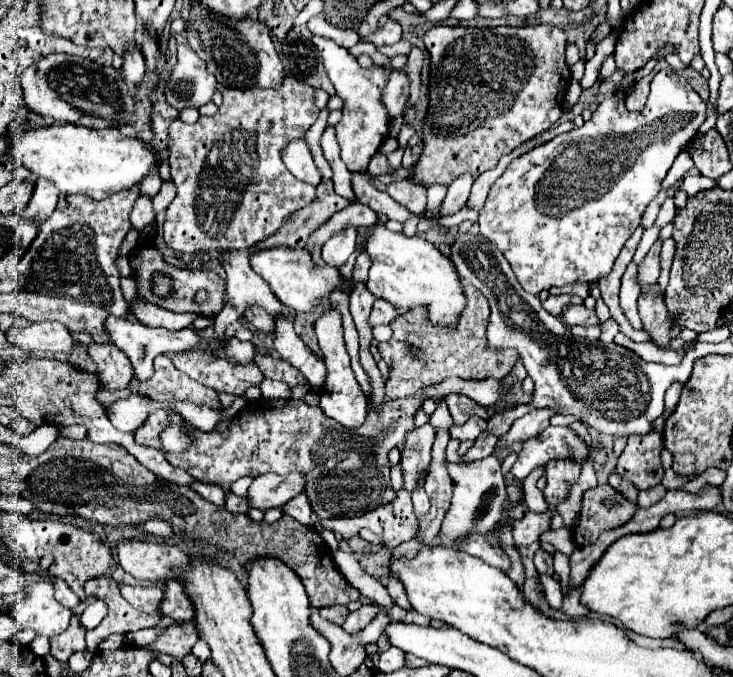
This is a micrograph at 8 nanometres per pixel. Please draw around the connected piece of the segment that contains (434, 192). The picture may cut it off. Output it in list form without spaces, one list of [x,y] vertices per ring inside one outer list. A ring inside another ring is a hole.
[[[433,184],[431,188],[427,190],[427,208],[429,208],[429,210],[437,208],[437,206],[443,202],[445,194],[447,194],[447,186]]]

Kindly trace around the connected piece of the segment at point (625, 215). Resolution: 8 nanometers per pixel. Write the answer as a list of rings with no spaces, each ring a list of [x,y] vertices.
[[[661,70],[655,74],[653,82],[651,82],[651,94],[649,94],[649,100],[645,104],[645,108],[641,112],[629,112],[623,104],[623,94],[615,94],[607,100],[603,100],[597,110],[593,112],[591,120],[587,120],[581,128],[573,128],[565,134],[559,134],[557,138],[553,138],[551,142],[547,144],[541,144],[537,148],[533,148],[531,152],[523,154],[521,158],[513,160],[507,170],[503,172],[503,176],[491,186],[489,190],[489,196],[487,196],[487,202],[485,206],[479,210],[479,232],[489,240],[493,242],[501,252],[503,256],[507,258],[507,262],[511,264],[519,284],[523,286],[523,290],[531,292],[531,294],[539,294],[541,290],[549,290],[551,286],[565,286],[565,284],[573,284],[573,282],[597,282],[601,278],[605,278],[611,268],[613,268],[613,262],[615,258],[619,256],[623,244],[629,240],[629,236],[635,232],[635,228],[639,226],[641,222],[641,214],[643,210],[647,208],[647,204],[659,194],[661,190],[661,182],[663,178],[667,176],[667,170],[671,168],[673,160],[677,158],[679,150],[695,136],[695,132],[699,130],[699,126],[703,124],[705,120],[705,110],[707,110],[707,104],[697,96],[697,92],[689,86],[689,82],[683,78],[683,76],[677,76],[673,70]]]

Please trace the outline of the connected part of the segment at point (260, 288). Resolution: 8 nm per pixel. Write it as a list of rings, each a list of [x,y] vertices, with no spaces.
[[[247,250],[221,252],[221,266],[223,266],[223,270],[227,272],[227,298],[229,298],[229,300],[227,300],[227,306],[221,310],[221,314],[215,316],[215,332],[217,332],[219,338],[223,336],[225,326],[231,324],[231,322],[235,322],[235,320],[243,314],[243,310],[245,310],[247,306],[251,306],[251,304],[263,306],[271,316],[281,316],[281,314],[287,314],[287,312],[289,312],[289,308],[283,306],[283,304],[275,298],[275,294],[271,292],[271,288],[267,286],[267,282],[265,282],[259,274],[255,274],[255,272],[251,270],[251,266],[249,266],[249,252],[247,252]]]

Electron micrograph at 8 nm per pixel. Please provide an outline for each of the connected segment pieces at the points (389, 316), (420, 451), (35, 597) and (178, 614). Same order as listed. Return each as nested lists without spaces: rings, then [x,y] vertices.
[[[375,300],[373,308],[371,308],[369,324],[371,324],[371,326],[377,326],[377,324],[391,324],[391,320],[395,320],[397,316],[399,316],[399,310],[393,308],[389,302]]]
[[[429,422],[407,434],[407,442],[403,448],[403,458],[401,458],[401,468],[403,468],[405,488],[409,492],[413,492],[413,488],[417,486],[419,470],[427,468],[431,462],[433,440],[435,440],[435,428],[431,428]]]
[[[31,584],[23,590],[23,600],[15,602],[9,616],[23,628],[35,630],[39,636],[53,638],[69,626],[71,610],[55,602],[51,584]]]
[[[167,580],[163,592],[165,592],[163,594],[163,604],[159,604],[159,612],[163,616],[175,618],[175,620],[191,622],[195,612],[193,612],[193,604],[191,604],[189,596],[185,594],[183,584],[179,580]]]

